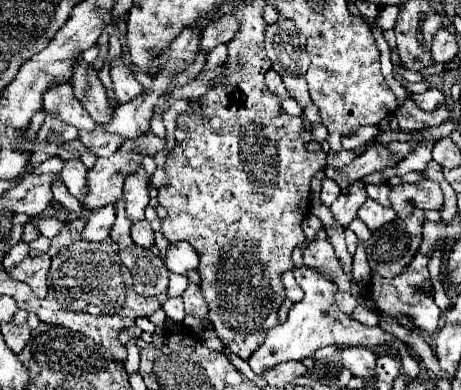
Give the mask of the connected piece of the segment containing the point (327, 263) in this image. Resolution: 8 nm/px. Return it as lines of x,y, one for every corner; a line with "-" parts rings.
315,240
311,242
305,250
303,250
303,262
305,266
315,266
325,270
329,276
335,278
335,284
339,286
339,290
349,290
351,284
347,280
347,276
341,270
341,264
335,258
333,246
327,240

